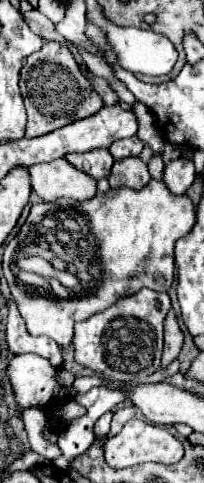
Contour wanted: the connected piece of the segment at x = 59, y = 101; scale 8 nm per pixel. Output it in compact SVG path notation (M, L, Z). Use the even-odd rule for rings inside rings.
M56 41L44 43L40 51L26 57L24 67L20 71L20 91L28 113L26 137L40 137L52 133L64 125L70 125L72 121L94 115L104 105L102 97L82 75L72 51Z

